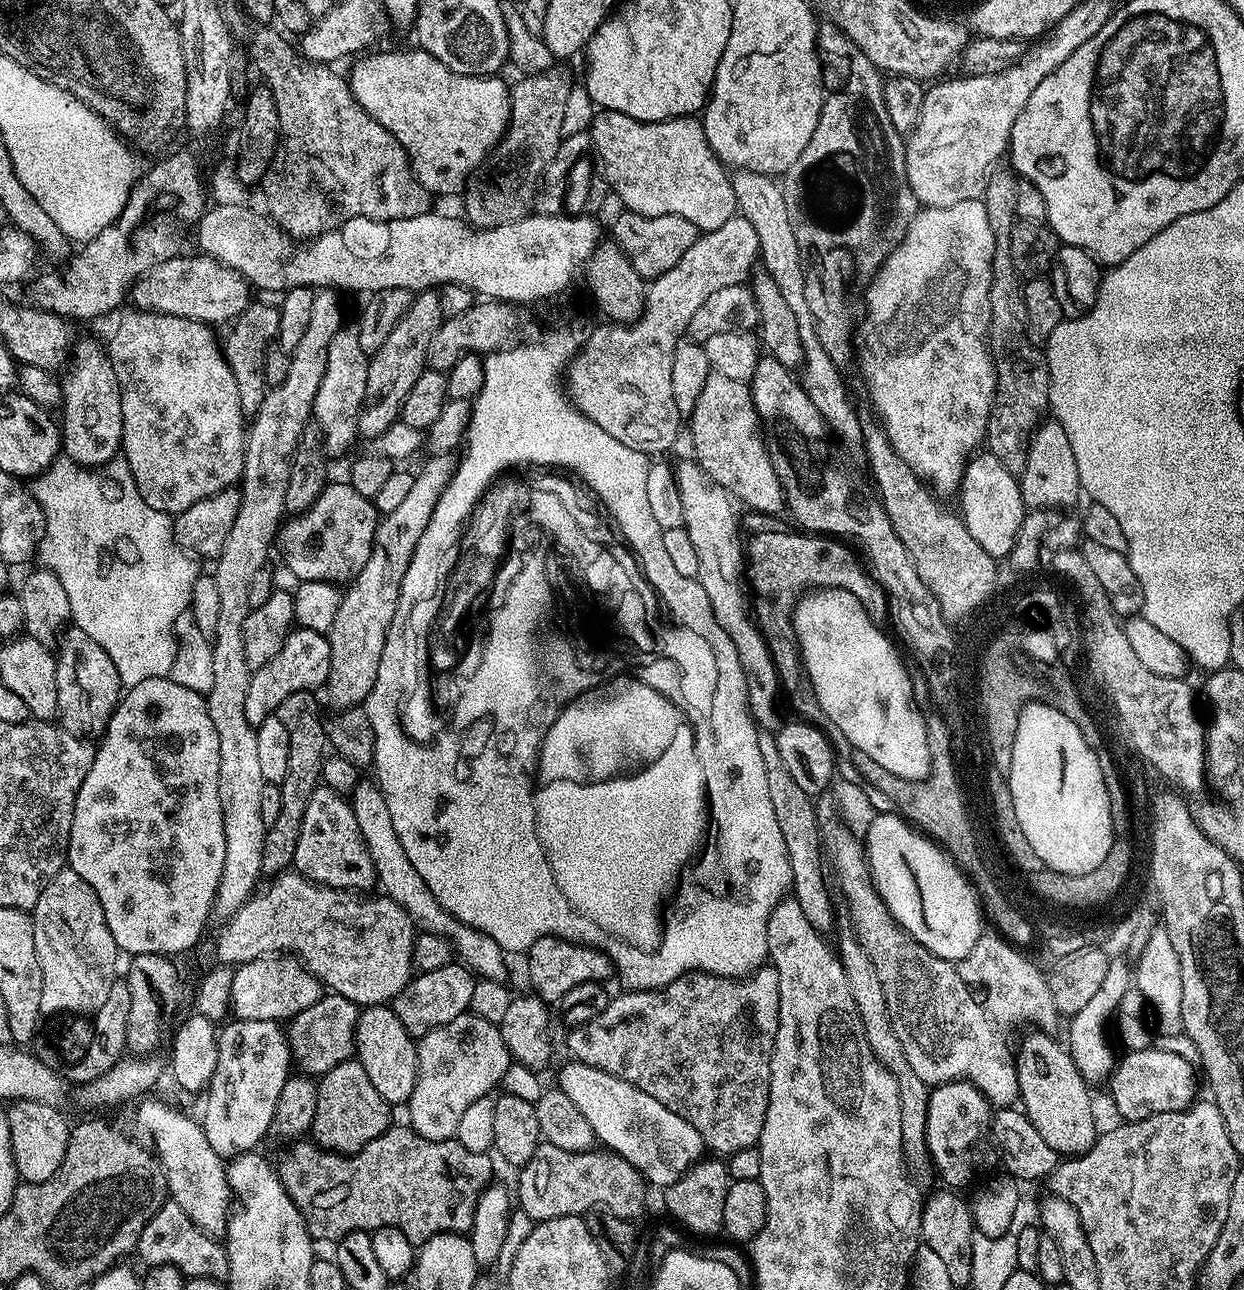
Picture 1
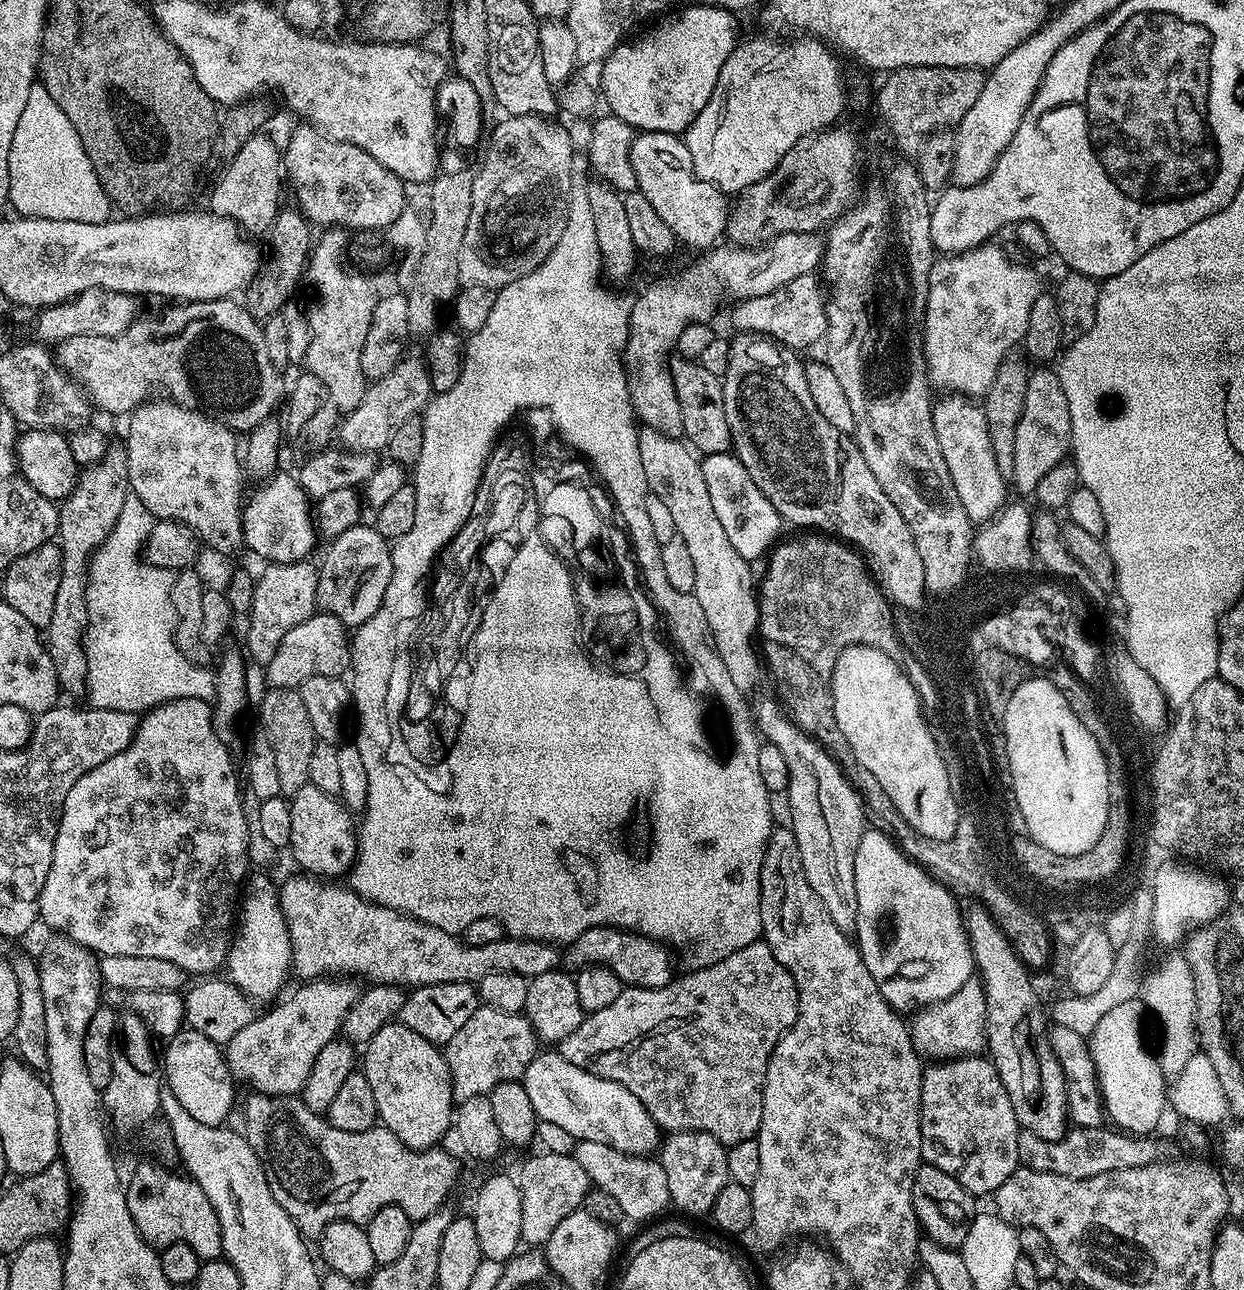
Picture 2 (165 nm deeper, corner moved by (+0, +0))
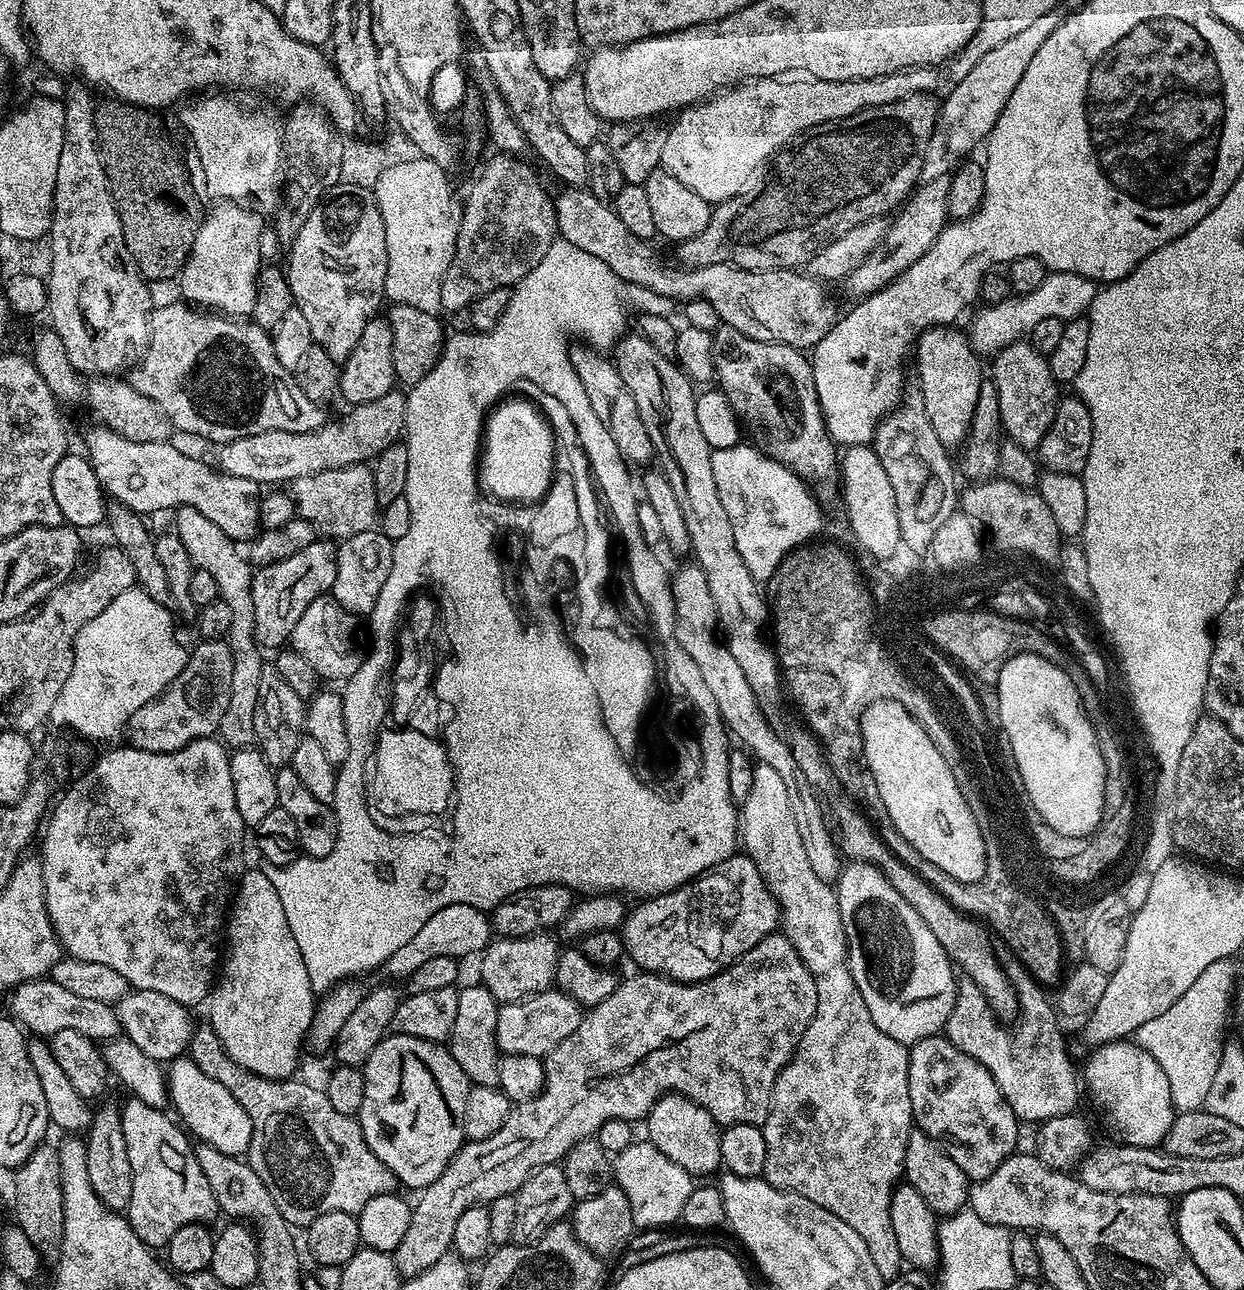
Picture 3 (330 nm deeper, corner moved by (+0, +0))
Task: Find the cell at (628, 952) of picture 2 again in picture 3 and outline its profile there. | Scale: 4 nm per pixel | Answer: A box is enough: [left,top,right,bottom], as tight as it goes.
[622,854,782,984]

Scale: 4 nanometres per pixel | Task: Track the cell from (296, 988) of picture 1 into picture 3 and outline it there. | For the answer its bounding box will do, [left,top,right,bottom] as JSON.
[115,988,194,1062]

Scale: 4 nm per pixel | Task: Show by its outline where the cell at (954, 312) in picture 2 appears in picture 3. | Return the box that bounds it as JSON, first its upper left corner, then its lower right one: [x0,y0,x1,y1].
[966,272,1097,353]

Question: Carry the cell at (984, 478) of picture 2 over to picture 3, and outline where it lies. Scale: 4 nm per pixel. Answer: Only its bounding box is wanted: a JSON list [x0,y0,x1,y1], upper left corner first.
[914,326,982,450]

